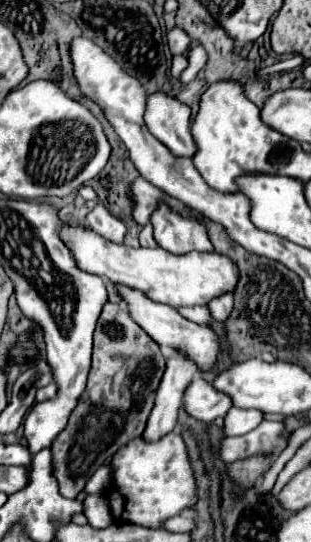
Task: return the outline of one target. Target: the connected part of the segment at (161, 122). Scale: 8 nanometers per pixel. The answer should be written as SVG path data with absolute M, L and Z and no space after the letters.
M151 94L147 98L147 112L145 112L145 124L149 132L159 138L175 156L187 156L193 158L197 152L197 144L193 142L193 134L189 130L191 126L191 108L179 102L177 98L171 98L167 94Z

